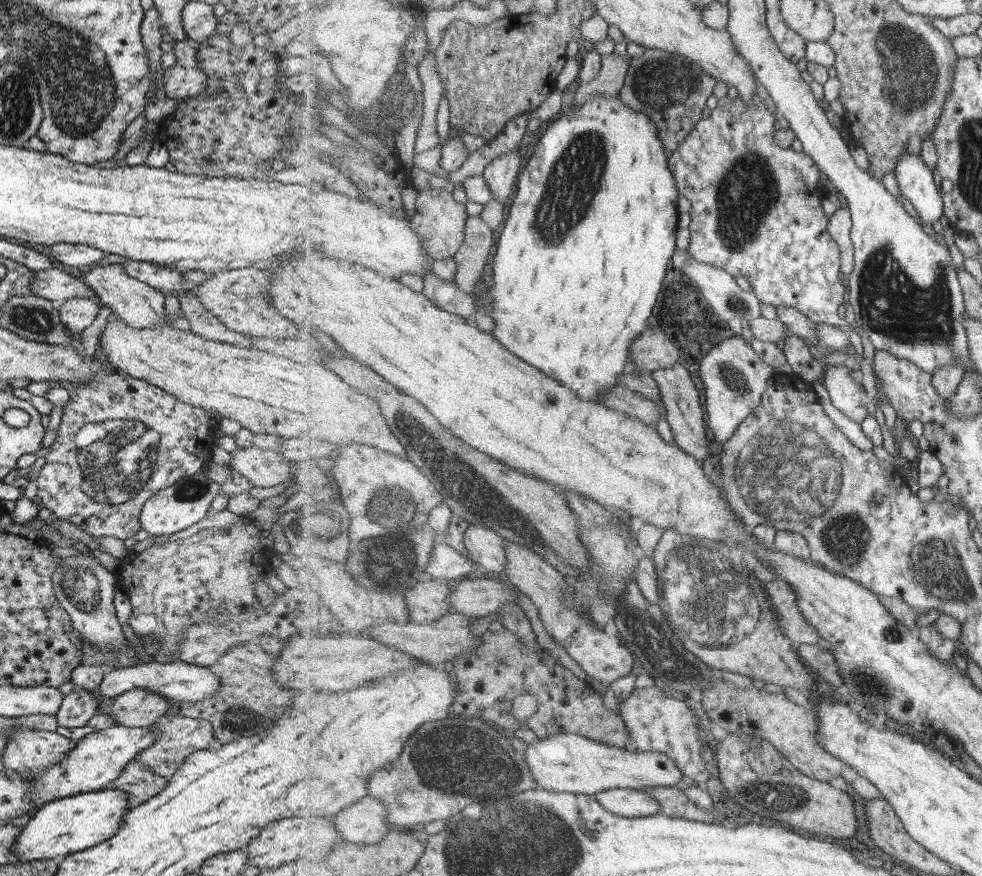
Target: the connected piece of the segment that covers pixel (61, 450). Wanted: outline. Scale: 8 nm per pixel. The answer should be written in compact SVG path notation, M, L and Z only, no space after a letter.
M123 370L114 371L96 380L96 382L84 383L83 386L71 387L69 390L69 398L62 410L60 423L58 425L57 437L53 441L50 449L44 456L45 463L35 475L37 482L36 501L38 505L48 508L59 520L68 522L84 530L91 537L113 536L119 540L127 540L141 530L139 515L144 502L159 493L159 491L171 486L179 478L192 475L199 469L203 469L205 462L201 453L201 443L205 438L205 448L211 444L211 428L216 427L214 419L205 413L205 410L196 406L189 406L187 403L181 402L178 398L171 396L168 392L161 390L158 386L153 386L149 382L145 382L139 378L129 376Z

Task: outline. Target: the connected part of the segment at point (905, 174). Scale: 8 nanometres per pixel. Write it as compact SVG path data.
M905 153L896 166L900 192L911 202L923 226L932 226L945 216L945 202L932 168L921 154Z

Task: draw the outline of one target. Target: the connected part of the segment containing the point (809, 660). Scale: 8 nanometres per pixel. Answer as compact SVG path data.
M803 643L797 645L797 651L800 658L805 660L805 664L813 668L826 683L837 688L845 684L839 674L839 667L838 664L836 664L834 654L826 650L823 645Z

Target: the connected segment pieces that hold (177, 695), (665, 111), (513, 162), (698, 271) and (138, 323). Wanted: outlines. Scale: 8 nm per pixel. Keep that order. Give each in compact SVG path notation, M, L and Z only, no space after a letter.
M149 660L147 663L106 669L95 692L99 694L100 699L113 699L127 690L133 690L133 688L155 692L155 694L159 694L159 696L163 696L163 698L167 698L175 704L181 702L199 703L208 701L211 695L217 693L219 678L206 666L189 664L179 660L173 660L165 664Z
M645 48L640 57L632 59L620 95L633 110L652 118L658 126L660 139L671 154L686 141L690 132L703 119L703 110L709 102L709 96L713 94L713 88L715 78L707 74L700 64L666 50Z
M523 146L504 154L498 159L497 163L485 168L481 174L486 178L490 186L495 202L505 202L515 190L515 184L518 184L518 178L523 166Z
M689 256L687 264L683 266L682 275L692 284L696 284L701 293L705 296L708 304L713 311L717 312L720 318L731 320L731 318L740 318L743 323L752 318L761 317L761 300L753 290L741 290L739 282L735 280L727 270L699 262L697 259Z
M107 264L103 266L97 266L97 268L91 268L87 272L82 273L82 282L91 287L94 290L96 300L100 306L108 306L113 310L110 317L122 320L127 323L127 326L133 327L134 329L142 329L147 327L154 327L155 325L171 325L167 321L167 318L171 317L163 313L163 295L160 292L139 280L130 278L125 274L125 270L121 268L118 264Z

